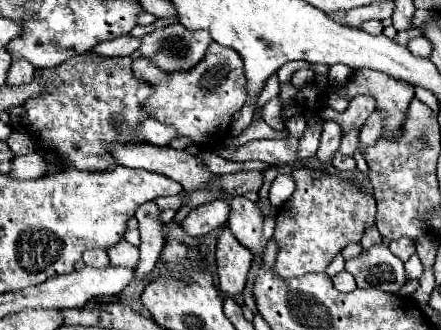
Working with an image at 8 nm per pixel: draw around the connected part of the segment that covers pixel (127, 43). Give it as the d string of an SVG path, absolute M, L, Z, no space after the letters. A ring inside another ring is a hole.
M123 35L111 41L103 41L93 47L93 55L97 57L125 57L131 55L139 47L139 39L131 35Z

